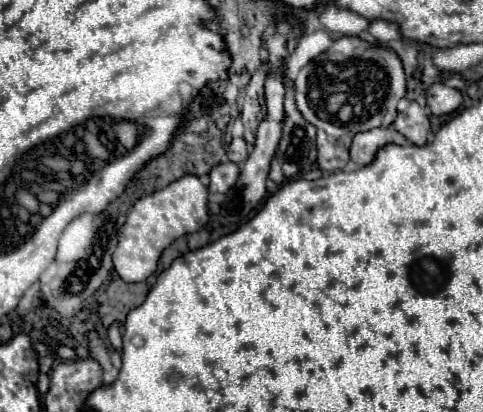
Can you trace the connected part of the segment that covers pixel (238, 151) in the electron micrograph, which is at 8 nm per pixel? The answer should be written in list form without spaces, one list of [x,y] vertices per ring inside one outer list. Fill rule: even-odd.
[[[242,137],[232,139],[232,143],[228,147],[228,157],[230,157],[230,161],[234,161],[238,165],[244,163],[244,159],[248,157],[248,145],[246,145],[246,141]]]

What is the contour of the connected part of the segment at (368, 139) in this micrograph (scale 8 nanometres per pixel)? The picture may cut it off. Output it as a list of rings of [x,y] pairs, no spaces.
[[[386,127],[386,129],[370,129],[370,131],[364,131],[364,133],[358,133],[354,135],[354,141],[352,141],[352,147],[350,147],[350,159],[354,163],[358,163],[360,167],[362,165],[368,165],[376,151],[388,143],[396,143],[396,145],[408,145],[410,141],[404,139],[404,135],[400,135],[394,127]]]

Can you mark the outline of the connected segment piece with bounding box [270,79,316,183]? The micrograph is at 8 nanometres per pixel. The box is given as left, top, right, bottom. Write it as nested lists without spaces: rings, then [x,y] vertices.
[[[286,79],[286,99],[284,99],[284,135],[278,145],[278,151],[272,159],[270,179],[282,183],[292,175],[308,169],[316,161],[316,141],[306,135],[306,131],[316,131],[312,123],[308,123],[296,105],[292,103],[292,81]]]

